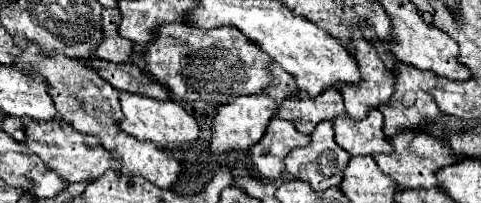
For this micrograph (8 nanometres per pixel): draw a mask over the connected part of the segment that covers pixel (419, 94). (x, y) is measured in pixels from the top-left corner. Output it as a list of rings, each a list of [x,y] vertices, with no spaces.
[[[397,62],[397,72],[395,72],[395,94],[391,96],[389,104],[383,104],[379,108],[379,112],[383,114],[383,132],[387,138],[393,138],[399,130],[405,130],[405,128],[415,128],[419,126],[421,122],[425,120],[435,120],[441,116],[433,96],[429,94],[429,88],[435,86],[437,82],[437,76],[433,72],[423,72],[423,70],[417,70],[413,66],[407,66],[403,62]]]

